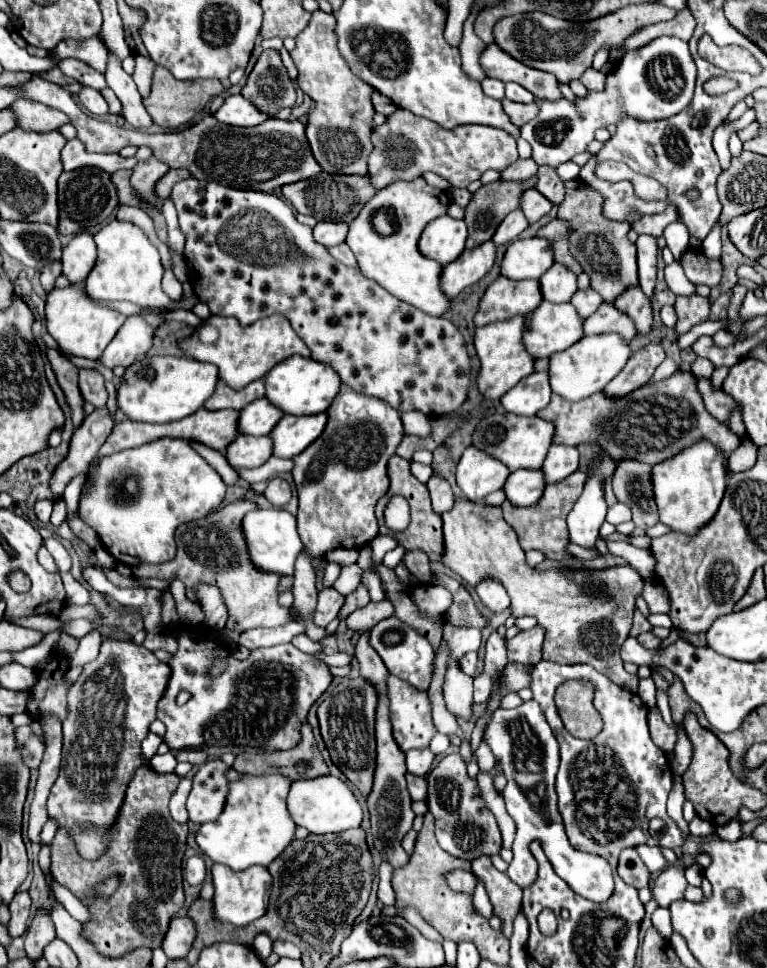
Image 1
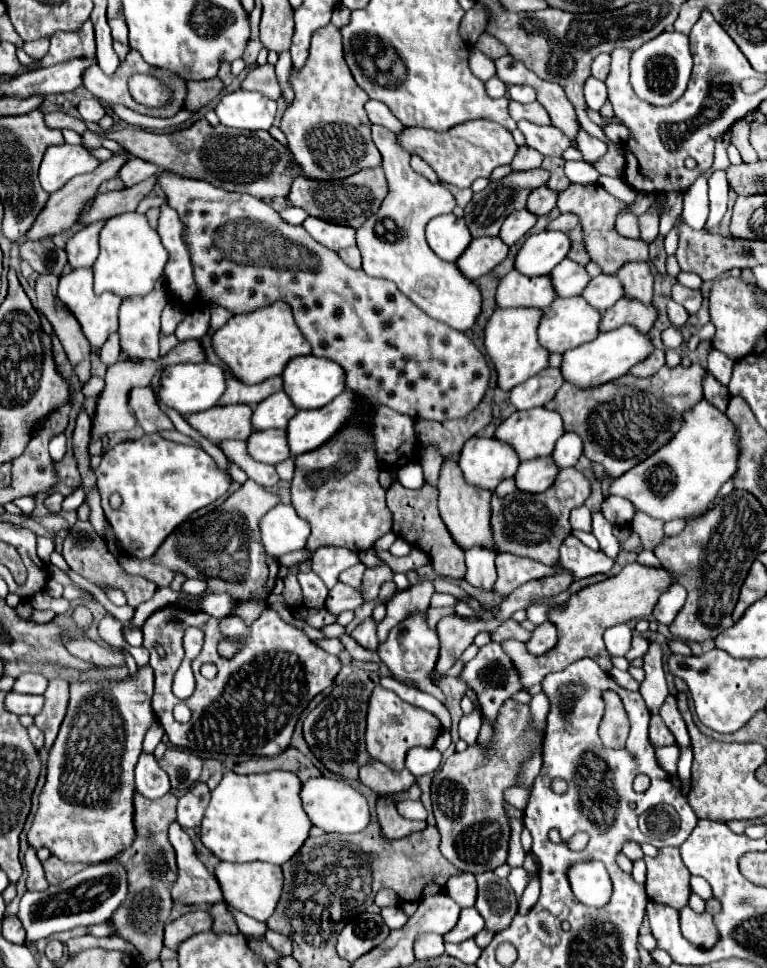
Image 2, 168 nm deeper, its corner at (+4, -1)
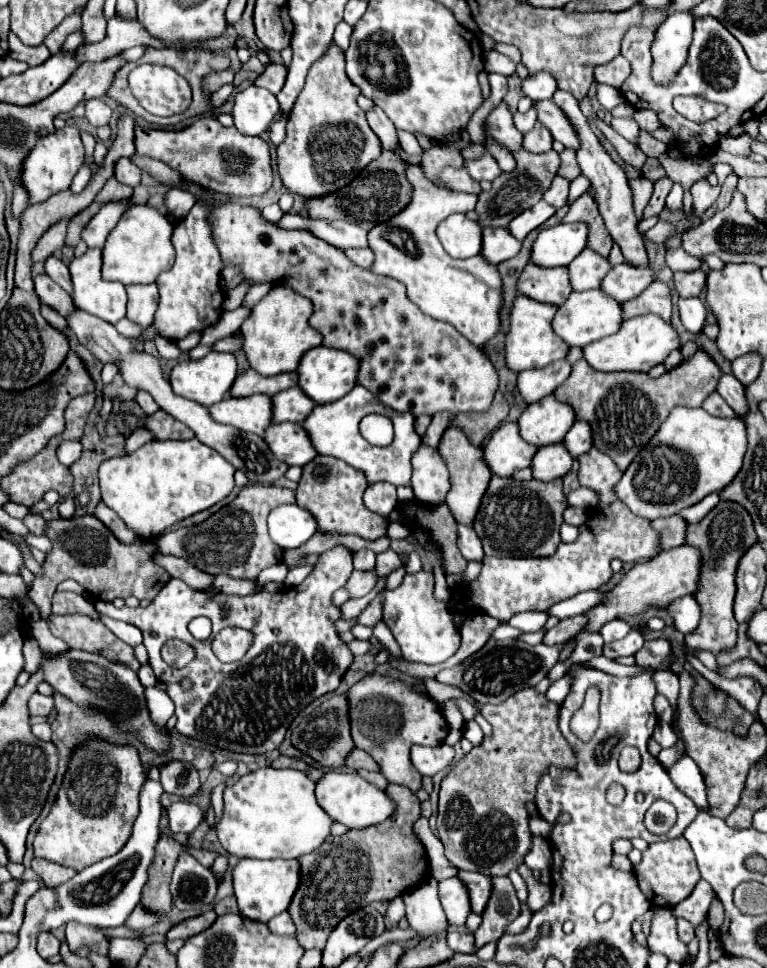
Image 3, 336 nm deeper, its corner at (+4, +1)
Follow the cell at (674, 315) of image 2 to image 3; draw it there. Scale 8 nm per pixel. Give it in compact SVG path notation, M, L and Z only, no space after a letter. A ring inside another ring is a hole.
M700 298L680 300L678 308L680 308L680 318L682 318L682 324L686 326L686 330L698 334L704 326L704 320L706 320L706 314L708 314L702 300Z

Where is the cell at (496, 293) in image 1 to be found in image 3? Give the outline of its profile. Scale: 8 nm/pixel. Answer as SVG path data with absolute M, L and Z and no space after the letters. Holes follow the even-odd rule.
M528 264L528 268L524 268L520 276L520 294L546 304L562 306L570 292L572 284L566 266L542 268L536 264Z

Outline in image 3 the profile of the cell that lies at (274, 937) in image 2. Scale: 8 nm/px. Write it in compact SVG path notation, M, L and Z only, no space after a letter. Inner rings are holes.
M282 912L280 916L274 916L268 922L268 928L276 934L294 934L294 924L292 924L292 918L290 918L288 912Z

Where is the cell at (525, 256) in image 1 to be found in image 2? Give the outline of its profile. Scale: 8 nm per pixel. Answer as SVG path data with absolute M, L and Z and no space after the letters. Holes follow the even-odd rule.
M540 232L526 238L516 260L514 270L524 276L550 274L552 268L566 258L570 250L570 240L564 232Z

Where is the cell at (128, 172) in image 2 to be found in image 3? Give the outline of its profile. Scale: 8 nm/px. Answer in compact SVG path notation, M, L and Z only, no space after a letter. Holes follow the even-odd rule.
M122 158L122 160L118 160L114 164L114 176L116 176L116 180L122 182L122 184L128 184L132 188L140 184L140 174L142 174L142 170L136 168L130 162L130 158Z

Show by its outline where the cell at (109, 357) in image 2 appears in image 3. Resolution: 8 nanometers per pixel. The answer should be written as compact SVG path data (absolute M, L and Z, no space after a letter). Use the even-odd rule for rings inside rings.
M122 318L118 324L116 324L116 330L128 338L136 338L138 336L138 326L134 322L130 322L128 318Z

